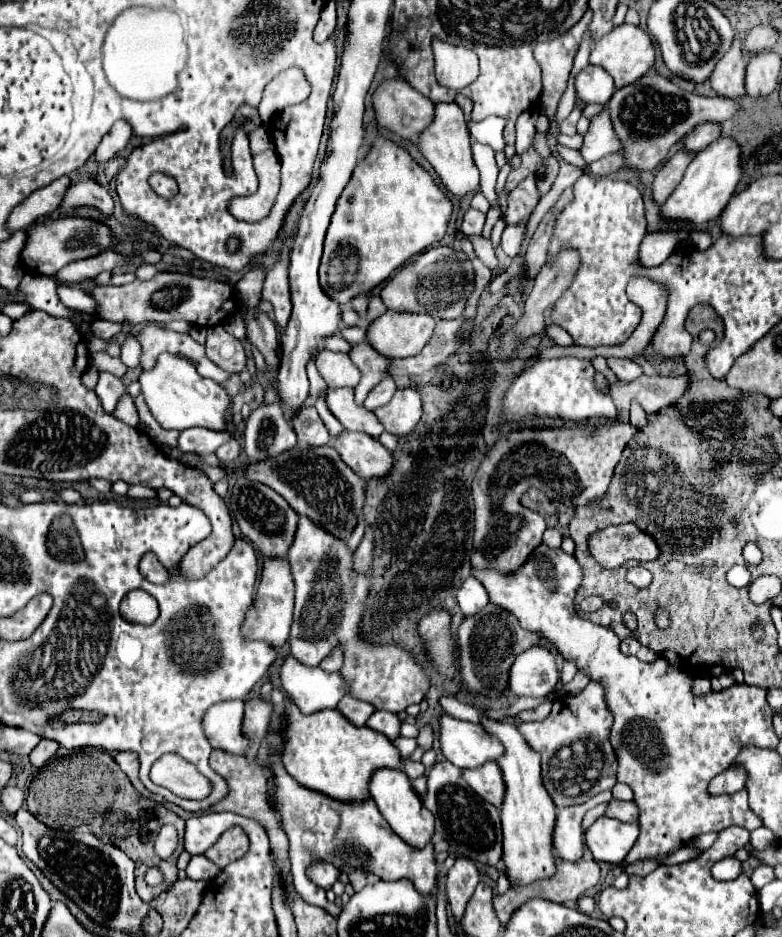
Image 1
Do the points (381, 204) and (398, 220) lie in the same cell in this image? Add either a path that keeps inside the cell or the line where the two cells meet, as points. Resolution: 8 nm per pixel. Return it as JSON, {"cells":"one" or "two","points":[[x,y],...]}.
{"cells":"one","points":[[391,213]]}

